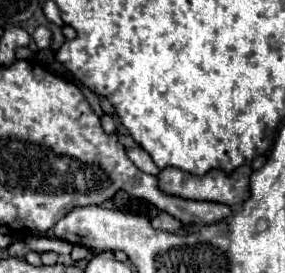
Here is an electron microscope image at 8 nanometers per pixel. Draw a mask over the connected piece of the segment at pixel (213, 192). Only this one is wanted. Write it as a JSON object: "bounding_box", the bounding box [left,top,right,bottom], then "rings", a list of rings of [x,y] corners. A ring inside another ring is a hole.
{"bounding_box":[156,165,252,207],"rings":[[[248,165],[234,169],[232,175],[226,171],[220,171],[220,169],[212,169],[202,177],[190,175],[176,167],[166,167],[158,173],[156,179],[158,179],[160,191],[164,191],[168,195],[176,195],[182,199],[194,199],[194,201],[218,201],[218,203],[224,203],[230,207],[240,207],[242,201],[246,201],[246,197],[250,197],[250,175],[252,175],[252,167],[248,167]],[[230,181],[232,181],[232,191],[230,191]]]}

